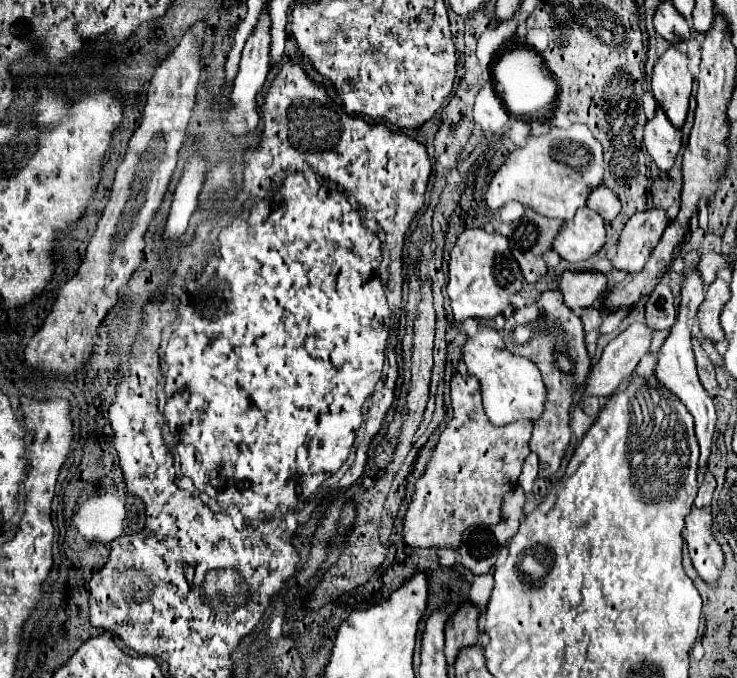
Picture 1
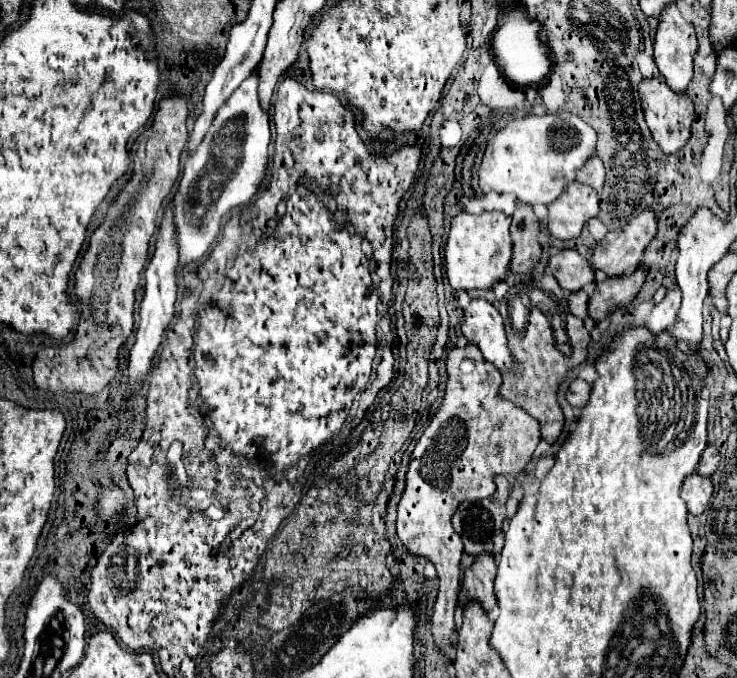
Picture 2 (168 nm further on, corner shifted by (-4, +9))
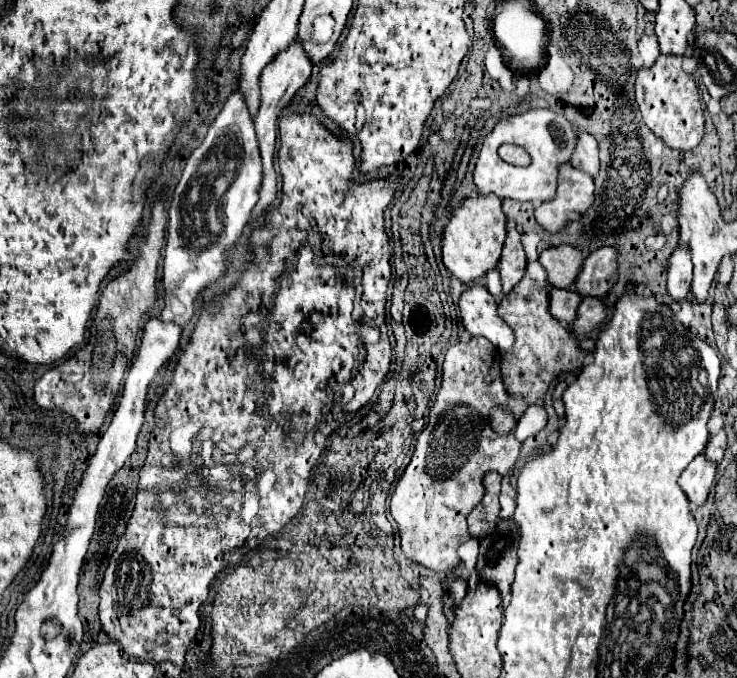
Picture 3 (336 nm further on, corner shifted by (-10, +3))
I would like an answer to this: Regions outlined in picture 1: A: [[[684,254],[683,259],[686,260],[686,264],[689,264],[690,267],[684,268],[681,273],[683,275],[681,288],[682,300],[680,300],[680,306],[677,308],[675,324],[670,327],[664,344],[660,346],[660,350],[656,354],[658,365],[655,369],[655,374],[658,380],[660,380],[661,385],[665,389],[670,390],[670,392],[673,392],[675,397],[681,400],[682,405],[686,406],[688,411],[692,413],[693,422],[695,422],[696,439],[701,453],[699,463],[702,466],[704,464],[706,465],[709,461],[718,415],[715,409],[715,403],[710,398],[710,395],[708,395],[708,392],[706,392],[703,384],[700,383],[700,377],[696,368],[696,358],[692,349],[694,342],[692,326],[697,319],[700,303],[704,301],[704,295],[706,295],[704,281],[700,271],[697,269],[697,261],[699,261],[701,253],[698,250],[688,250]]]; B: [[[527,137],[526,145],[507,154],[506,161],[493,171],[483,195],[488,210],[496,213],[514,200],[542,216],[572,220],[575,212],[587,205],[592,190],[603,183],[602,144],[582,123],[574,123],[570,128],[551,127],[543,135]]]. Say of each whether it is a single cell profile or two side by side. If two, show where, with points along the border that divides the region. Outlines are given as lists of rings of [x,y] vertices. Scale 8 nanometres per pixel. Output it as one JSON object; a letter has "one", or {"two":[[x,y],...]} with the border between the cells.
{"A":"one","B":"one"}

